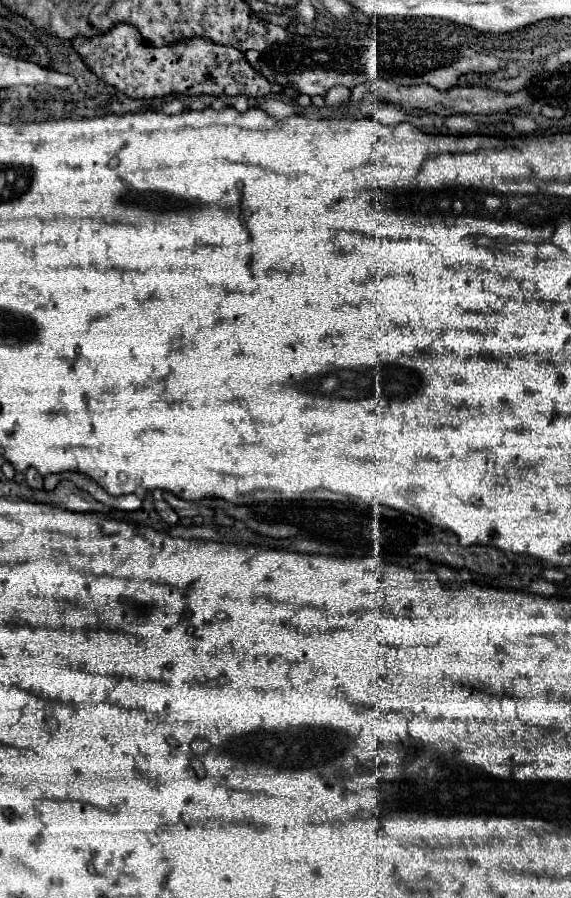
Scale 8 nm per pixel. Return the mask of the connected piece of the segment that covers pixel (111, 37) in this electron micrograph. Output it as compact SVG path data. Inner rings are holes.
M120 23L118 27L112 27L110 31L96 37L74 37L72 47L96 77L114 85L132 99L164 97L170 93L248 97L264 97L274 93L274 85L256 69L252 69L242 51L214 45L214 41L206 37L180 39L170 47L152 47L144 43L136 27ZM204 59L210 59L210 63Z

